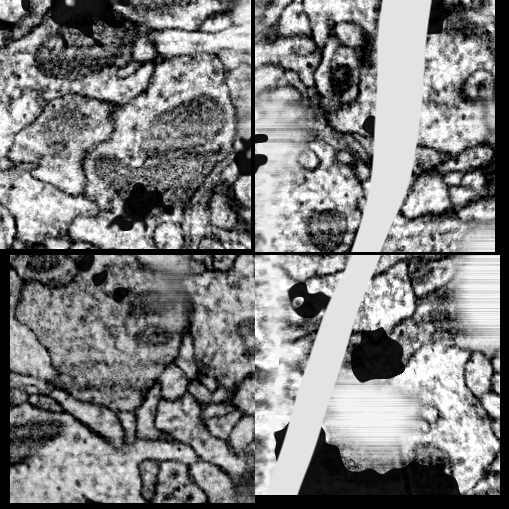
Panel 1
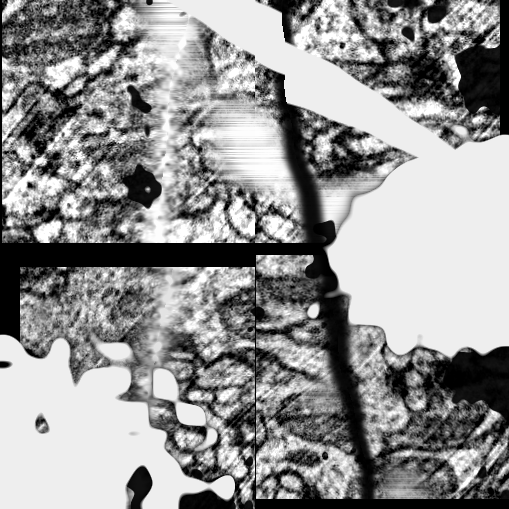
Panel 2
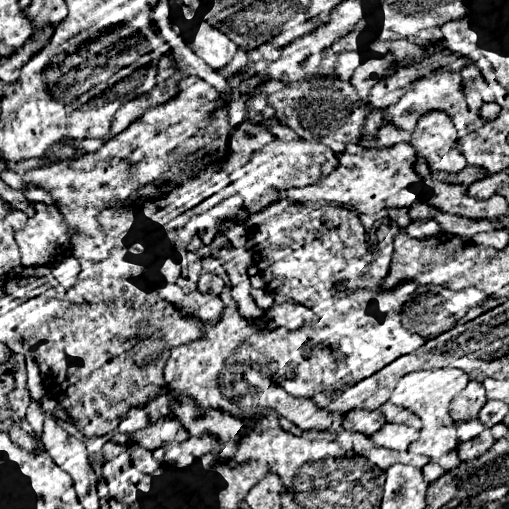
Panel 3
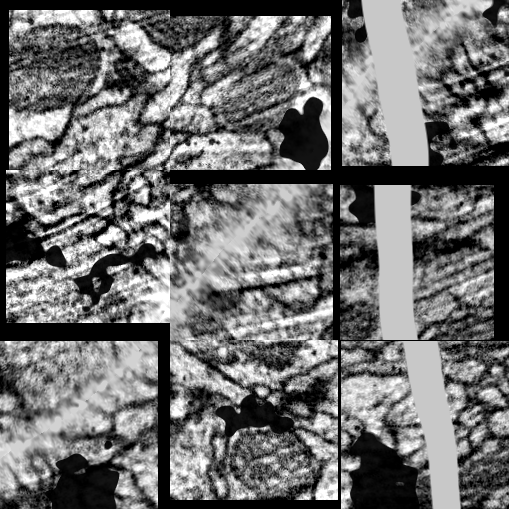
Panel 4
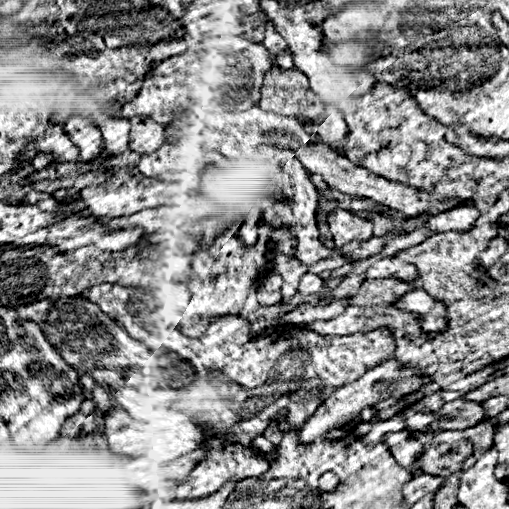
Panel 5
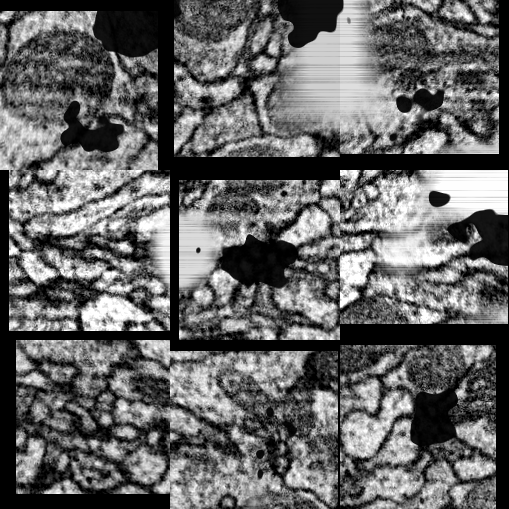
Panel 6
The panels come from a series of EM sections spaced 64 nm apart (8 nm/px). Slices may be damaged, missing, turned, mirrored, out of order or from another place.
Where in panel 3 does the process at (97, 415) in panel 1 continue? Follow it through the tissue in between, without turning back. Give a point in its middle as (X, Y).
(72, 455)

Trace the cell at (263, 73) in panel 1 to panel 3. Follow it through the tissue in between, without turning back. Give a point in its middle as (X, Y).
(243, 141)

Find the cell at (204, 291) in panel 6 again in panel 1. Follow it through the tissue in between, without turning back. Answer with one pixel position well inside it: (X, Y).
(238, 331)

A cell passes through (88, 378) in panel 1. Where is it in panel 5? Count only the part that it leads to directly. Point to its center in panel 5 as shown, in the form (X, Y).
(488, 324)

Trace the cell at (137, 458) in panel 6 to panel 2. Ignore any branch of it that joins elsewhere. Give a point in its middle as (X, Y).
(227, 373)

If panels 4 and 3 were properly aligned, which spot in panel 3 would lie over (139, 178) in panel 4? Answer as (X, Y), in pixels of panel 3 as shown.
(200, 215)

